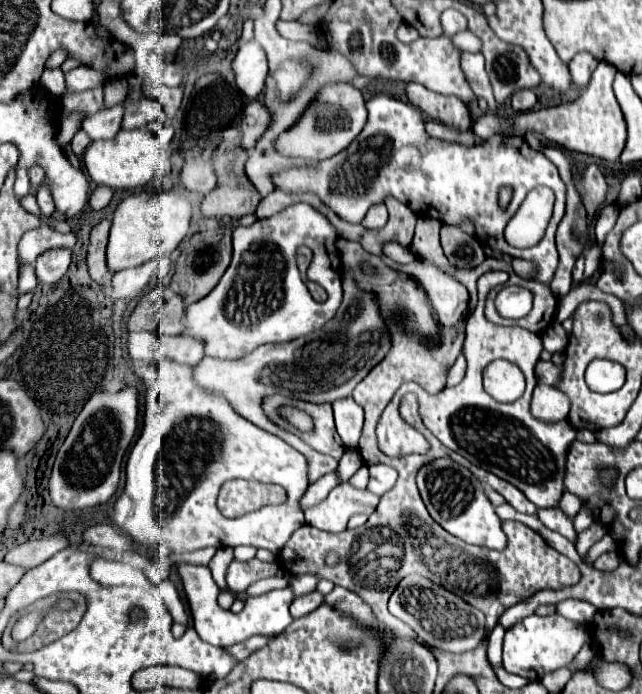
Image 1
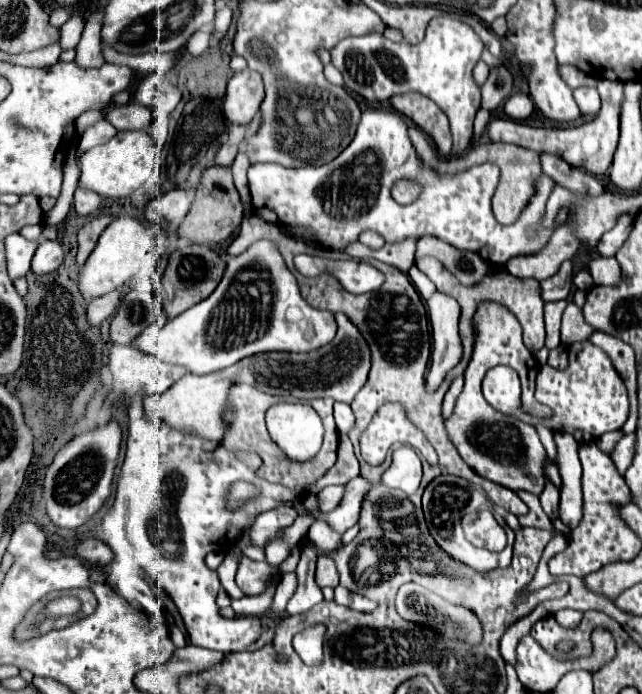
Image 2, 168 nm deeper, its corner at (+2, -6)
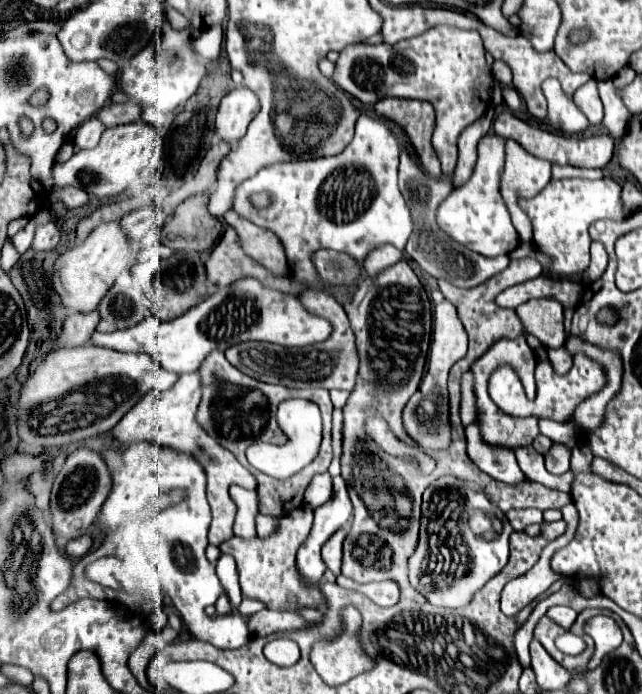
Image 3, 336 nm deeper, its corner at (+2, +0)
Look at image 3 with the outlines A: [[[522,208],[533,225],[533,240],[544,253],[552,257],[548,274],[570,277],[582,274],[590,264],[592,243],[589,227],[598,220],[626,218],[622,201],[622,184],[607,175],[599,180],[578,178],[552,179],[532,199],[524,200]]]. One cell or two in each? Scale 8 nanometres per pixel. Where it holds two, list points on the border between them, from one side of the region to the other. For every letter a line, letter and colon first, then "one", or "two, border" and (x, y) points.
A: one

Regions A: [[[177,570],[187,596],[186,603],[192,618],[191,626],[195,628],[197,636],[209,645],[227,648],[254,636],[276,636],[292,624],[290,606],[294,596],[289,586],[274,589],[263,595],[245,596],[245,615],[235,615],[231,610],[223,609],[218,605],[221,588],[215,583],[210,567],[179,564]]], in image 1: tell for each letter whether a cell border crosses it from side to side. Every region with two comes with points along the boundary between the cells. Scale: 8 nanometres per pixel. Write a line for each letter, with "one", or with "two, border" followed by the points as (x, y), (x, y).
A: one

